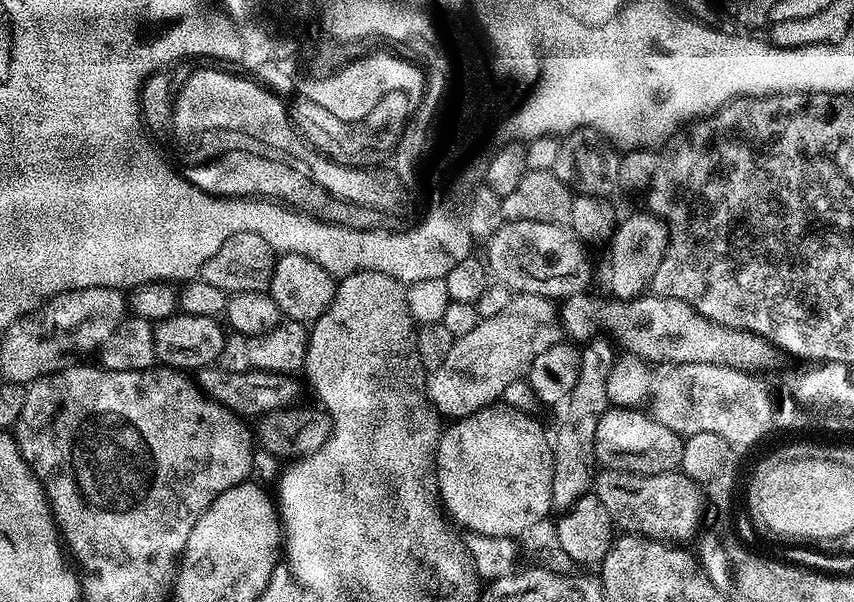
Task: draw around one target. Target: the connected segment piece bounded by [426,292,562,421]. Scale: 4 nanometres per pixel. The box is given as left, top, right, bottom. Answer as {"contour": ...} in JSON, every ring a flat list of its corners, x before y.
{"contour":[[525,292,513,295,505,309,481,319,470,334,453,340,446,362,427,373,428,402,441,417,448,416,449,421,495,405,503,397,506,386,527,373,538,354,550,350,550,346,561,340,562,330,553,301,547,296]]}

